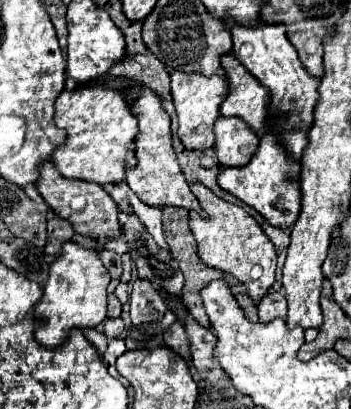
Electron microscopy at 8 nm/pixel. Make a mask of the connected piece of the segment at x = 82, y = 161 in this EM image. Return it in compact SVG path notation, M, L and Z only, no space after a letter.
M109 88L63 90L55 102L55 122L67 130L67 144L53 156L53 164L65 178L117 184L125 180L125 170L137 164L135 138L139 136L137 118L131 114L123 96Z

